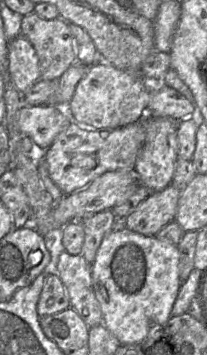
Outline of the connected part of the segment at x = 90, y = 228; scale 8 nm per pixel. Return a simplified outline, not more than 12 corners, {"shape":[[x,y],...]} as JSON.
{"shape":[[112,210],[76,221],[85,234],[81,255],[92,265],[104,236],[120,222]]}

